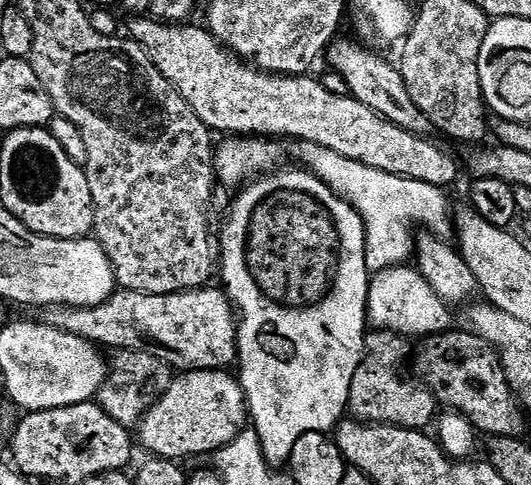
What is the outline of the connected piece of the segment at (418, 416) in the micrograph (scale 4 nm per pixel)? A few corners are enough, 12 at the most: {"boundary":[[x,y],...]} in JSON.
{"boundary":[[368,333],[349,384],[352,419],[421,431],[437,403],[403,375],[408,339]]}

